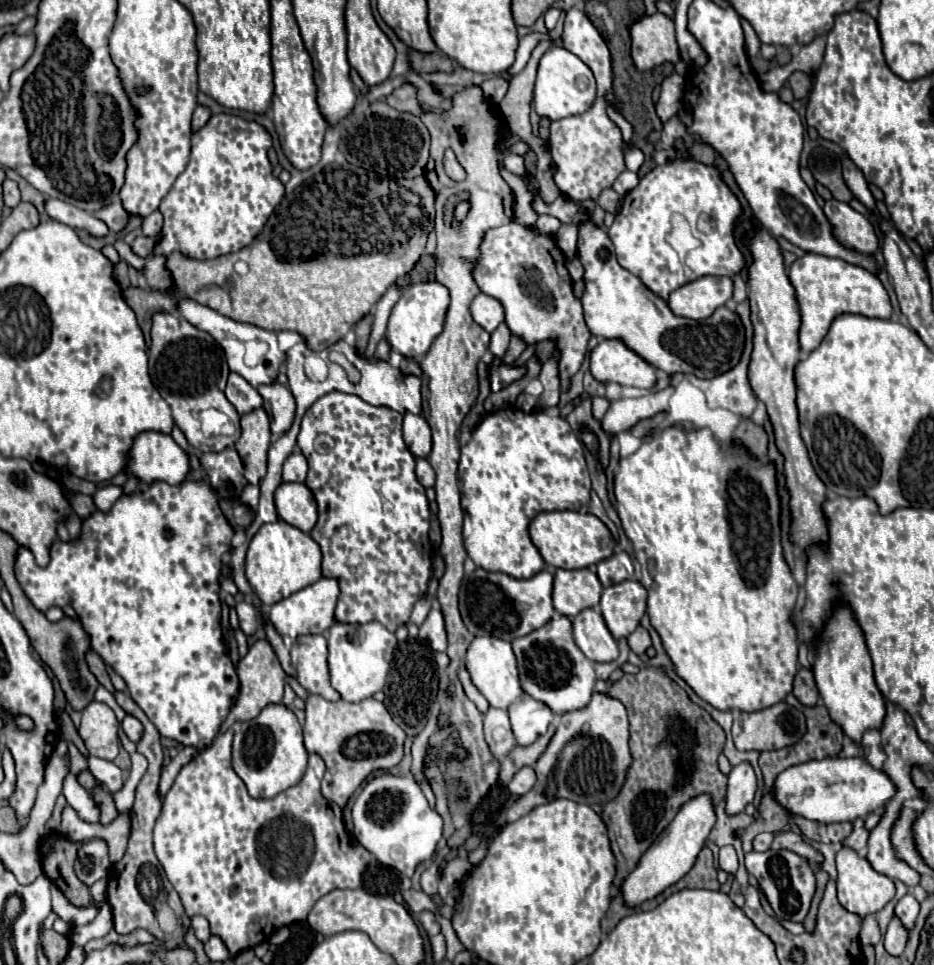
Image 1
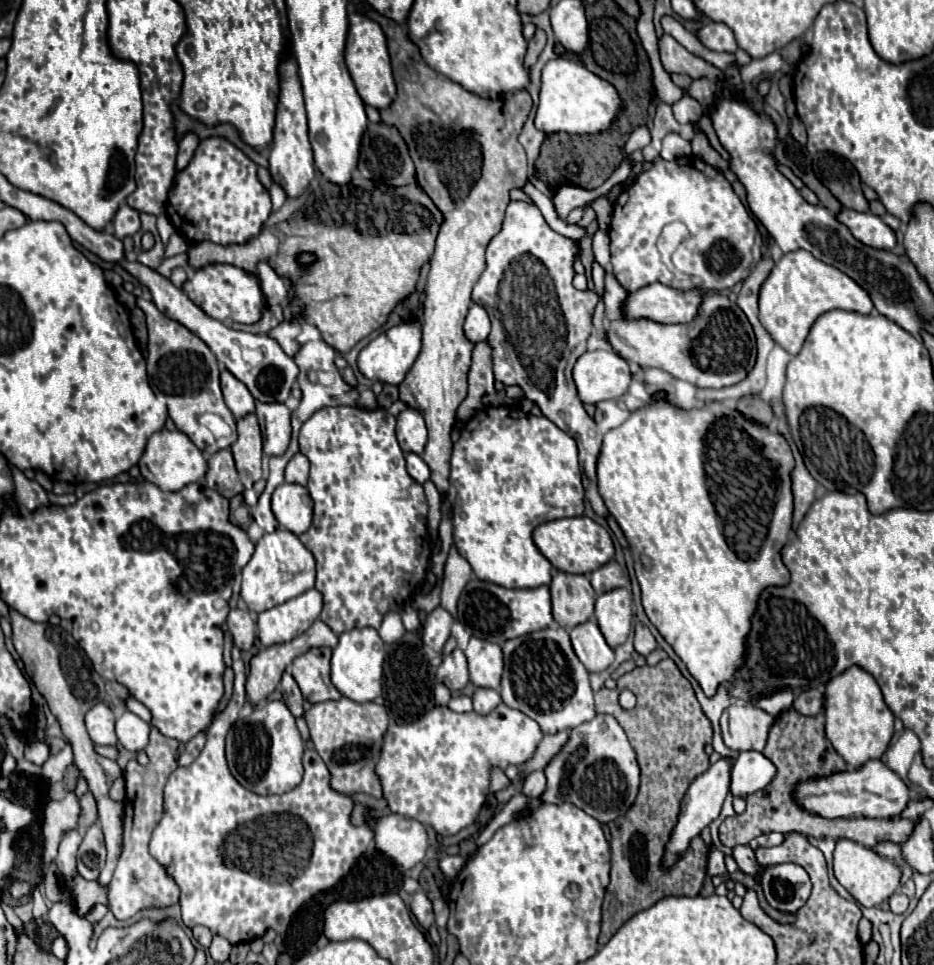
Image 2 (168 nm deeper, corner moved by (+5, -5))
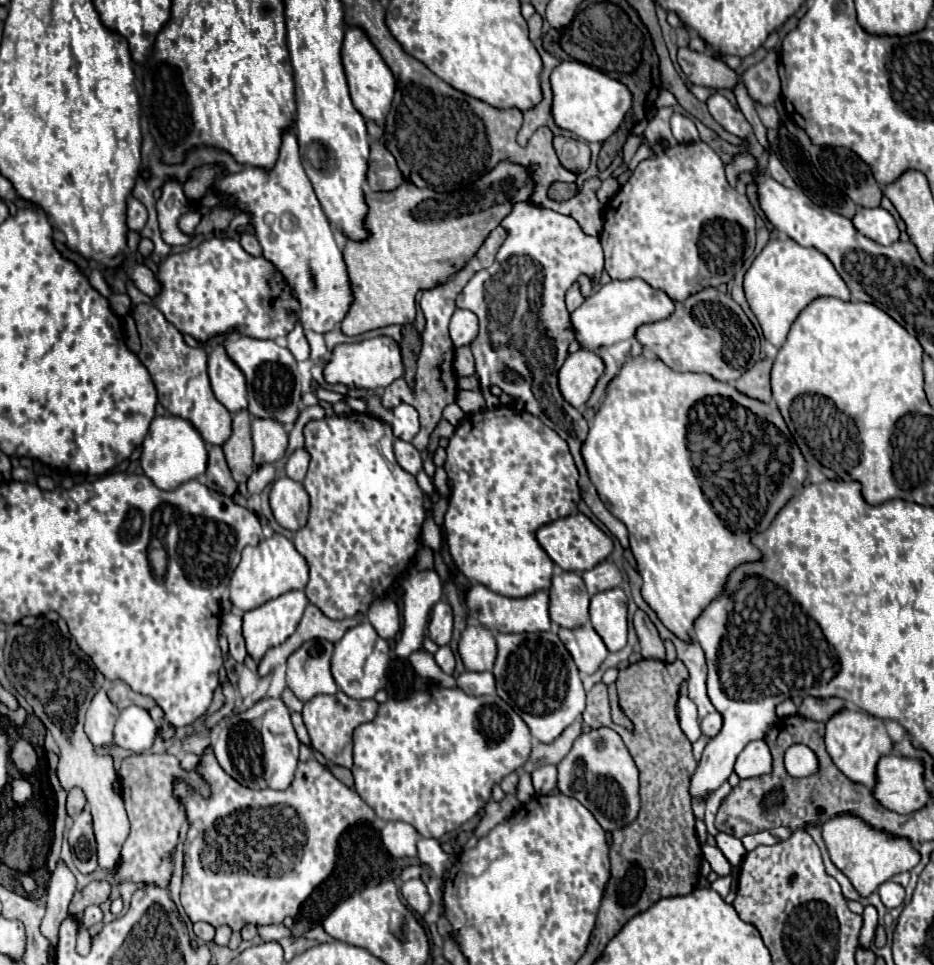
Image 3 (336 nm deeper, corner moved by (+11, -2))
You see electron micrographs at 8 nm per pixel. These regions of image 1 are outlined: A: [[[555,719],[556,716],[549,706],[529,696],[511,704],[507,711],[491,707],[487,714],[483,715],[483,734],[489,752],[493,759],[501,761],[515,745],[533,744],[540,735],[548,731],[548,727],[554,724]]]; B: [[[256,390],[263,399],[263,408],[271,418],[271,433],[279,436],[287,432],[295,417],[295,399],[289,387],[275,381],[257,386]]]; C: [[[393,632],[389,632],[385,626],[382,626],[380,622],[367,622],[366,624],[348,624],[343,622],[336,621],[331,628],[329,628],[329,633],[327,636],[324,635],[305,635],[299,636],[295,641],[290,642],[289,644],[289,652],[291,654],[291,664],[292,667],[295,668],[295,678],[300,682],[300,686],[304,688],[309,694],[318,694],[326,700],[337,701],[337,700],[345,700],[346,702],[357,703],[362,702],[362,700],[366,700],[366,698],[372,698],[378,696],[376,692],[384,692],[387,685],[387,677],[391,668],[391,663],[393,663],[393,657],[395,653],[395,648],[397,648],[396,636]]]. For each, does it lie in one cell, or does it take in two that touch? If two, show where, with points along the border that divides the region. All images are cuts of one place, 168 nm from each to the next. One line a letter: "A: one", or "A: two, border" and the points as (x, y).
A: two, border (507, 711), (511, 728), (515, 744)
B: one
C: two, border (326, 636), (328, 679), (331, 687), (341, 698)

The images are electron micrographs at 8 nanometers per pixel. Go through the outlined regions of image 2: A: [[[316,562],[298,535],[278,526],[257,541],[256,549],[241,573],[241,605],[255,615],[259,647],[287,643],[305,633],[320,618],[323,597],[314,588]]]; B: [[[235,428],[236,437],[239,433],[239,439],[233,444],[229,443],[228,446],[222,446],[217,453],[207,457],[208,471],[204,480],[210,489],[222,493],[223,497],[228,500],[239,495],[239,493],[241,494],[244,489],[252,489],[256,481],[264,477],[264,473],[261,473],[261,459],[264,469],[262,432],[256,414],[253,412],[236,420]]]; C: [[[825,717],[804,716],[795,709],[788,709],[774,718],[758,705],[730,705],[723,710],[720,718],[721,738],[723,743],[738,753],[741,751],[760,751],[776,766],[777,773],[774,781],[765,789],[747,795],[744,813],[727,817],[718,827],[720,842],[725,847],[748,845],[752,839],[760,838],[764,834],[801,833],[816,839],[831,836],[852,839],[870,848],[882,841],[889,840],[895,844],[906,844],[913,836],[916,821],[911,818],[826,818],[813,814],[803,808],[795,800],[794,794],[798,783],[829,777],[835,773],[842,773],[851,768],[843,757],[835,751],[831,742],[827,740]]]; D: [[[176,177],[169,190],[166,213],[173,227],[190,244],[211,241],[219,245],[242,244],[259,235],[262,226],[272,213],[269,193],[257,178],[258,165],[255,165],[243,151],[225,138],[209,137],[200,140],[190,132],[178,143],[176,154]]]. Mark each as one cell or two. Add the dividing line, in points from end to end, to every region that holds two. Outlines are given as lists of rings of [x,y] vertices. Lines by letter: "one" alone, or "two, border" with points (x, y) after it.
A: two, border (313, 588), (309, 588), (281, 604), (276, 604), (255, 615)
B: two, border (227, 446), (230, 448), (238, 479), (244, 488)
C: two, border (775, 718), (767, 733), (762, 751)
D: two, border (200, 140), (189, 163), (182, 171), (176, 173)

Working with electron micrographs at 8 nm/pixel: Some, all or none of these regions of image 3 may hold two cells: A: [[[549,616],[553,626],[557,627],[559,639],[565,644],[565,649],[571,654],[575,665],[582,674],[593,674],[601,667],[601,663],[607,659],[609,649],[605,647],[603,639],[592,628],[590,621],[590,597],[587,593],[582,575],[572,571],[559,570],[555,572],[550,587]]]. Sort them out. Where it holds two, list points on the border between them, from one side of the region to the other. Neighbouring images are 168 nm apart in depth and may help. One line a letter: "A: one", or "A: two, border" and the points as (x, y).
A: two, border (588, 622), (576, 627), (557, 627)

